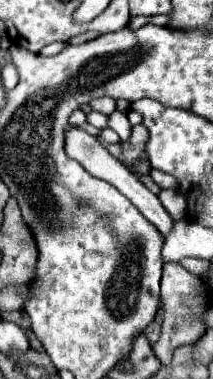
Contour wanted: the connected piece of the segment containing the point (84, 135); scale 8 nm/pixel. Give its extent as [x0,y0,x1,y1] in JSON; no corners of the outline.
[65,127,173,237]

